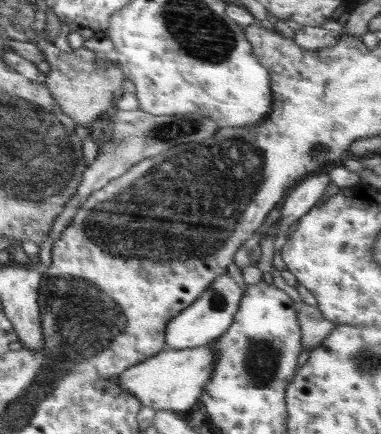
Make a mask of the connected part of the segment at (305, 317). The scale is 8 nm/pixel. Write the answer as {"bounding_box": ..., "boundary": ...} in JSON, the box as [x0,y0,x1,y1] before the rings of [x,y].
{"bounding_box":[295,302,335,351],"boundary":[[[295,302],[297,321],[301,332],[301,345],[303,350],[309,351],[318,347],[323,339],[333,331],[335,324],[325,319],[318,307]]]}

